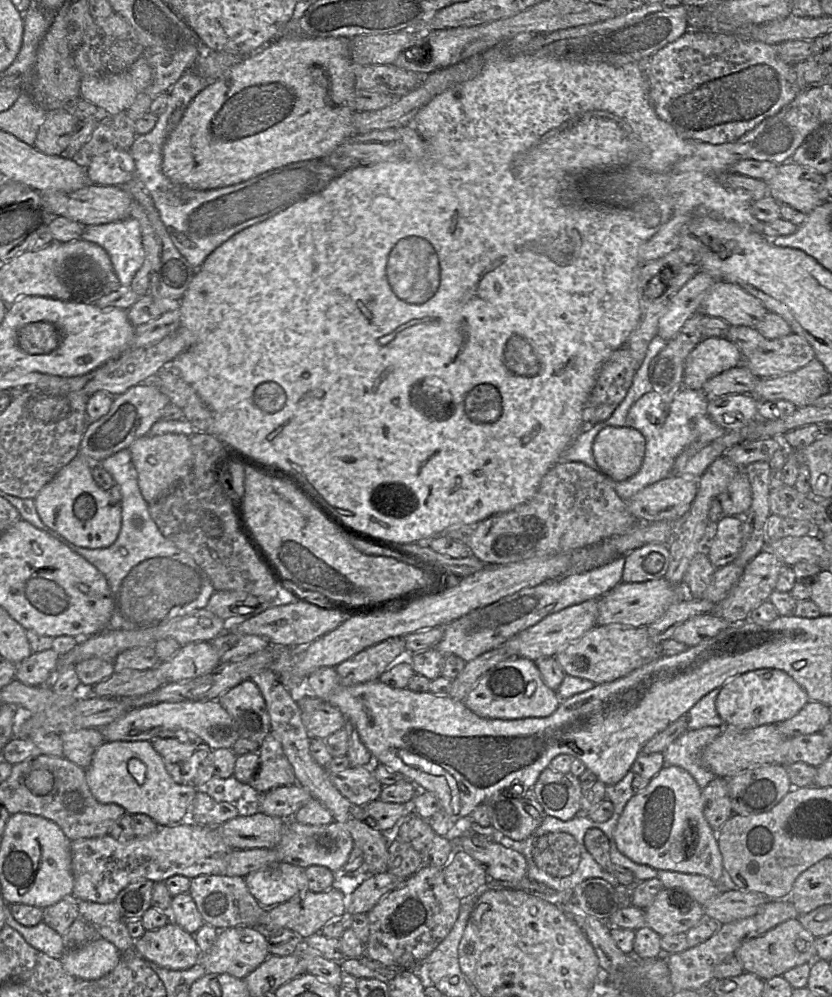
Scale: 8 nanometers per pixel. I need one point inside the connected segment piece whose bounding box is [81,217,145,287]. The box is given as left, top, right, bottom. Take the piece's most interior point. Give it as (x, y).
(122, 240)

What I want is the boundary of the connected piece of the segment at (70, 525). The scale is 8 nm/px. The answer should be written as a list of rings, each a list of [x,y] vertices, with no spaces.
[[[80,453],[46,484],[34,498],[37,513],[43,524],[71,544],[85,549],[109,548],[117,539],[121,529],[121,503],[116,503],[108,491],[95,483],[90,462]]]

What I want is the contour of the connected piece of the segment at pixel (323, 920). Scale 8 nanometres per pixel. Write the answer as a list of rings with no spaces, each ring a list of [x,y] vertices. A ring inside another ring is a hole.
[[[337,886],[323,892],[302,891],[288,901],[274,904],[273,909],[263,917],[264,928],[287,928],[303,940],[319,933],[323,926],[332,918],[339,918],[346,914],[346,894]]]

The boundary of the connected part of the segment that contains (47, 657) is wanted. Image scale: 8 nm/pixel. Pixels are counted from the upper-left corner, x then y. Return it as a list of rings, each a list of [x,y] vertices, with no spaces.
[[[52,649],[32,653],[29,658],[17,665],[15,678],[29,686],[45,685],[55,676],[59,657]]]

